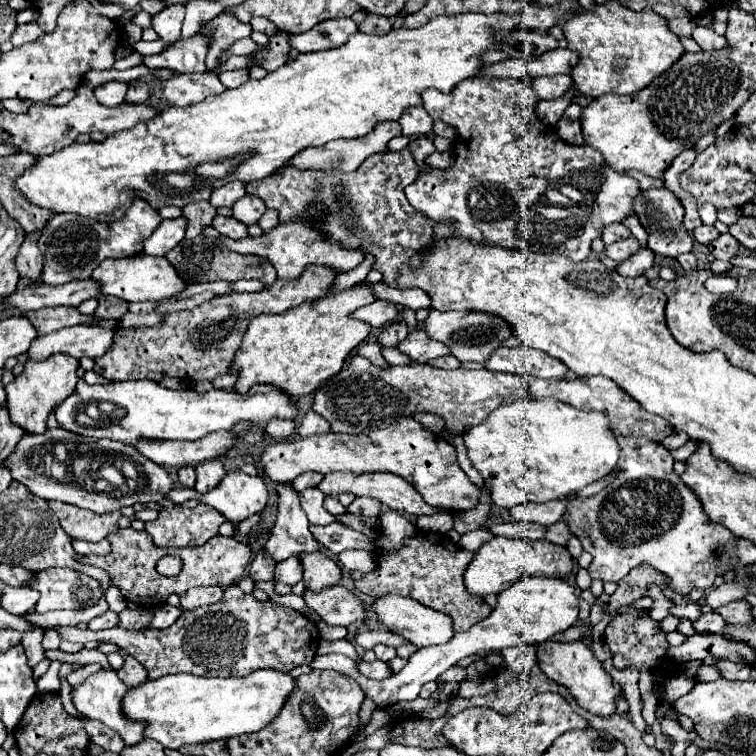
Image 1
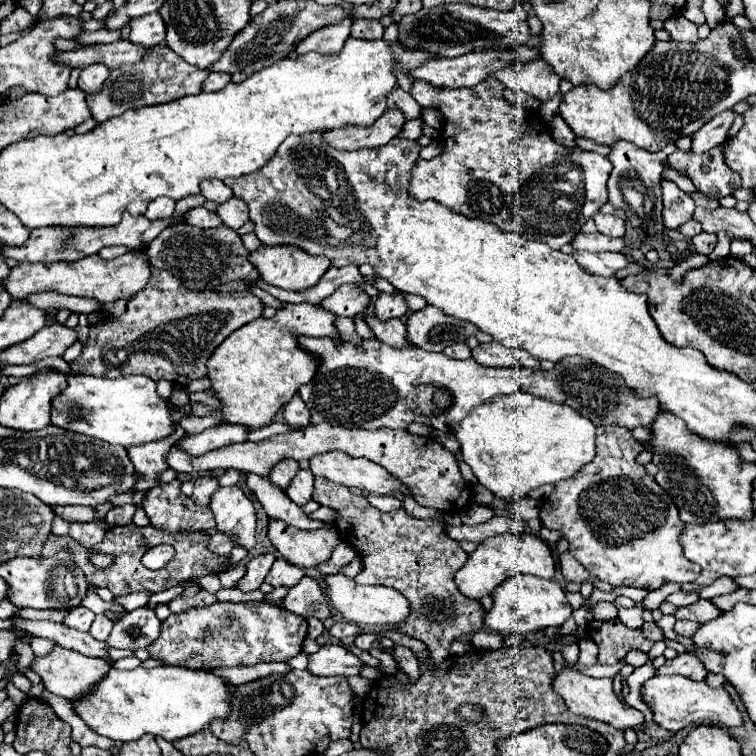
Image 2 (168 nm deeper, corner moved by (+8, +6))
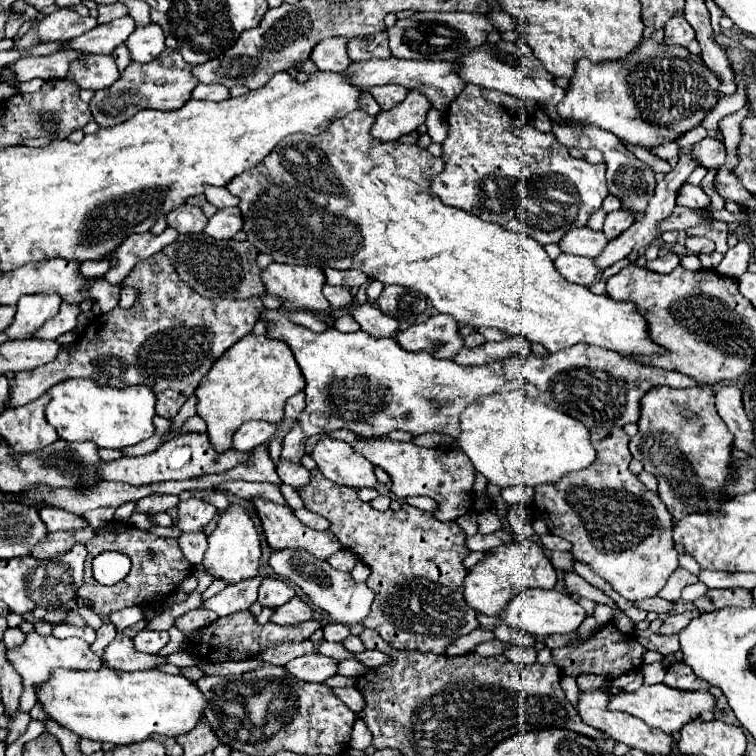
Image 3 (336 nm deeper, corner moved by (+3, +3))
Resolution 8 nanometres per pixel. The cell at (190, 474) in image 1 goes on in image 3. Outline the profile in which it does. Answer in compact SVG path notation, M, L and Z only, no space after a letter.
M151 494L151 496L145 496L137 502L137 512L143 512L143 514L159 514L159 512L167 512L171 508L175 508L179 504L179 496L173 496L173 494Z

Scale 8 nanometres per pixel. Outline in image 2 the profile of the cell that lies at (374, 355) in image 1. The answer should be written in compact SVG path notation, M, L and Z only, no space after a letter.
M336 317L336 329L338 329L338 335L344 341L350 341L350 343L358 343L360 341L360 335L354 331L354 321L352 319Z

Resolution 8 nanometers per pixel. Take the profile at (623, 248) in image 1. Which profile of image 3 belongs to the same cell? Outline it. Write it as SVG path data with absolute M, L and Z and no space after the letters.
M573 228L569 230L561 242L559 242L561 250L567 254L579 254L579 256L589 256L589 258L597 258L605 246L605 234L603 232L595 232L591 228Z

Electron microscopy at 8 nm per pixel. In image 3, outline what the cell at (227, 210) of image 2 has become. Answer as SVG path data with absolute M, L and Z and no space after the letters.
M223 208L215 216L209 218L207 228L203 230L207 236L213 236L217 240L227 240L235 236L243 228L243 218L239 208Z

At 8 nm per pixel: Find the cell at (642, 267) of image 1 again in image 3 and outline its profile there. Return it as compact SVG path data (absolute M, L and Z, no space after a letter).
M561 254L553 262L557 264L557 270L573 284L593 286L593 282L603 274L603 268L599 268L593 258L585 258L585 256Z

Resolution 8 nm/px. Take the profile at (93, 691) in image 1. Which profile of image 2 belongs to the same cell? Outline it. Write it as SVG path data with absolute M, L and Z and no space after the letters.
M54 645L54 649L48 655L34 657L34 661L30 663L30 669L42 677L42 685L48 691L52 691L52 693L56 693L68 701L74 701L74 699L86 695L88 689L92 689L100 681L100 677L104 677L108 673L110 667L106 665L104 659L84 657L72 649L64 649L60 645Z

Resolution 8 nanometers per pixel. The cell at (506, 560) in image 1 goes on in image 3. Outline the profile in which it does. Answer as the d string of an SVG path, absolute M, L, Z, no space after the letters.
M521 540L511 544L501 544L485 554L481 562L473 566L473 570L465 576L463 588L465 588L465 600L471 608L483 614L499 614L505 604L511 600L515 592L521 588L553 588L557 582L557 572L551 564L551 560L543 554L541 546L533 540Z

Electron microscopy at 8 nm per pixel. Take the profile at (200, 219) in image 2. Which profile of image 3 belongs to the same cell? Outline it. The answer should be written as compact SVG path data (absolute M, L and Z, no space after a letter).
M183 204L167 214L167 222L171 228L175 228L177 232L183 232L183 234L201 232L207 226L207 216L203 214L201 208Z

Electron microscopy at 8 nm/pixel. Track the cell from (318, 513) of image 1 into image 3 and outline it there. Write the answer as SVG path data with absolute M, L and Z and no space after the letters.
M279 460L277 474L279 474L281 482L289 484L295 492L299 492L301 488L305 488L311 482L309 470L305 466L301 466L301 464L289 464L285 460Z

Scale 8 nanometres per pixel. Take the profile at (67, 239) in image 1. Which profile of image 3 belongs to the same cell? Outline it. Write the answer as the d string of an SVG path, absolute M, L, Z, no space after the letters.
M165 228L161 234L153 234L153 232L143 232L143 234L133 234L129 238L125 238L111 254L109 260L115 260L115 266L109 270L107 280L111 284L123 284L125 276L131 272L131 268L161 252L165 246L169 246L173 240L177 238L177 230L175 228Z

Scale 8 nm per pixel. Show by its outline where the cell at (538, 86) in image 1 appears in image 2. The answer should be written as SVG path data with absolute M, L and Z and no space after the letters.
M536 59L524 65L508 65L492 75L508 89L528 93L538 101L552 99L560 89L560 77L546 65L544 59Z

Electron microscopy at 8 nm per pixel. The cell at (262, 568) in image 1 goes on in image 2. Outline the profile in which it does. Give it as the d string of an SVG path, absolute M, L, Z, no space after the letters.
M234 565L234 567L218 573L218 579L220 579L222 587L234 587L244 573L246 573L246 567L244 565Z

